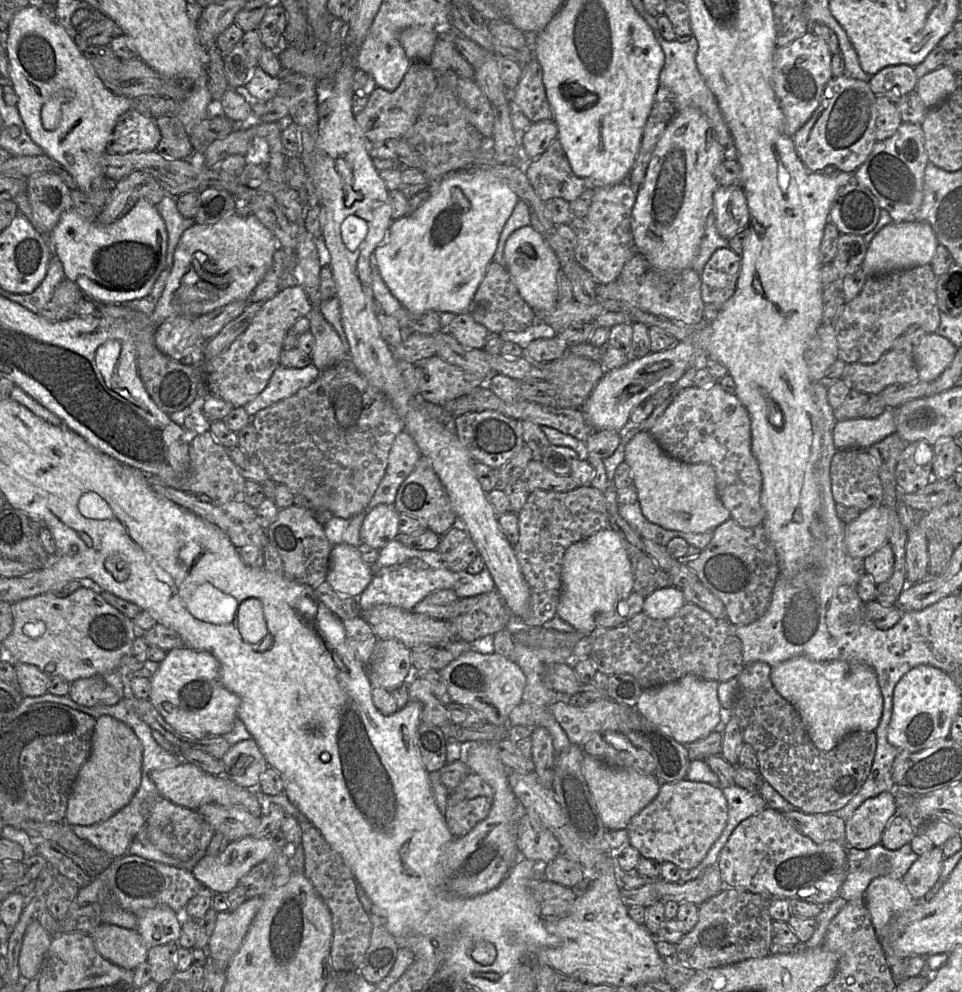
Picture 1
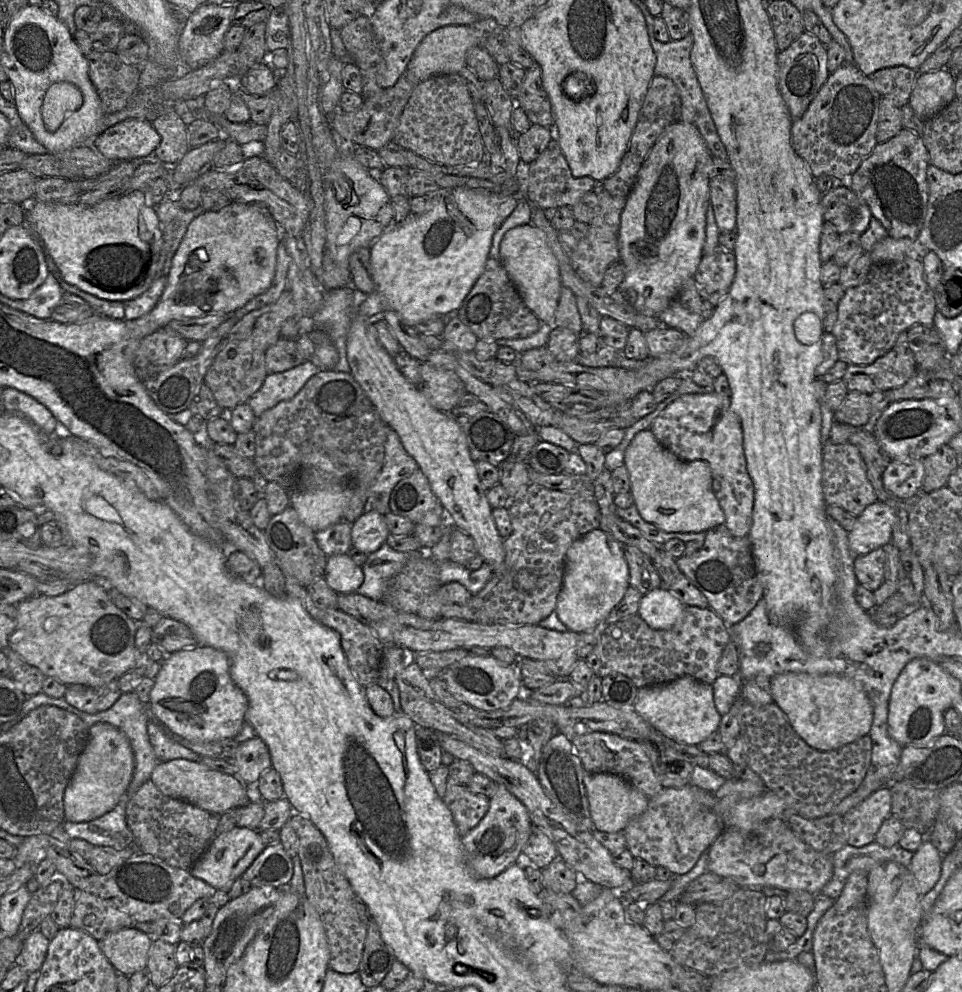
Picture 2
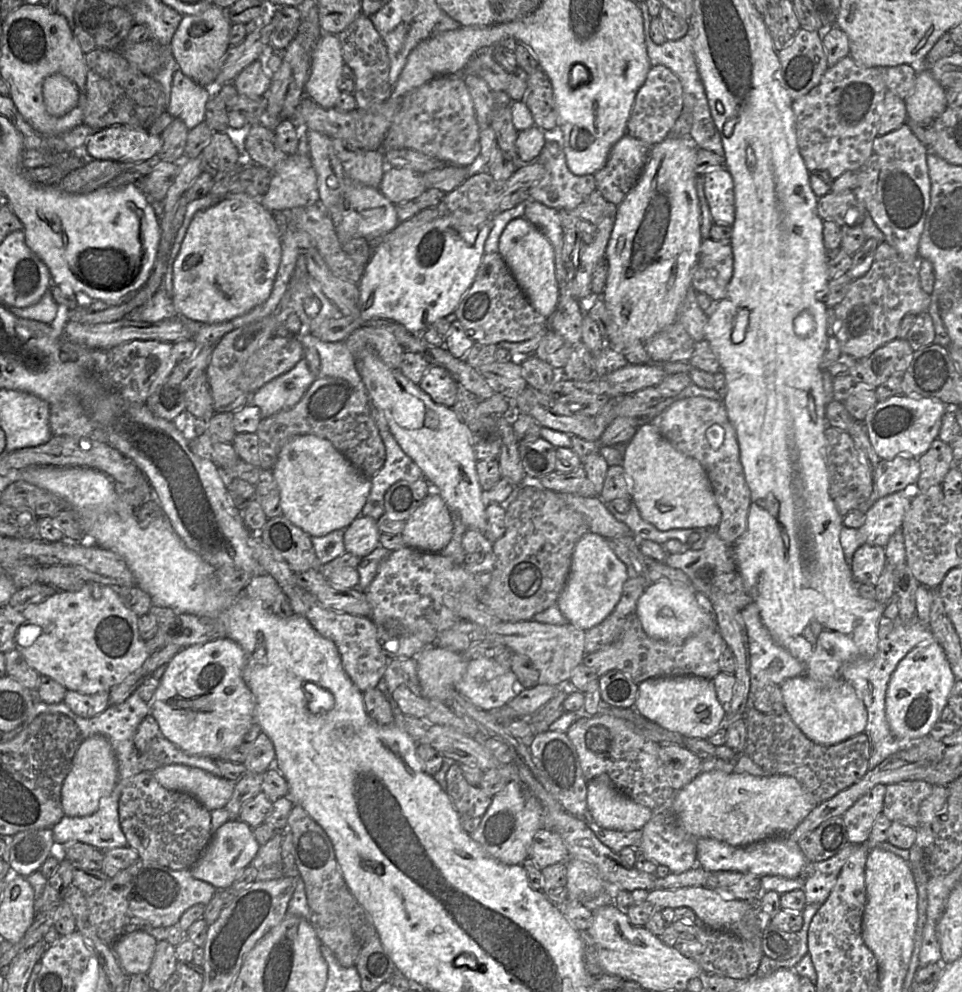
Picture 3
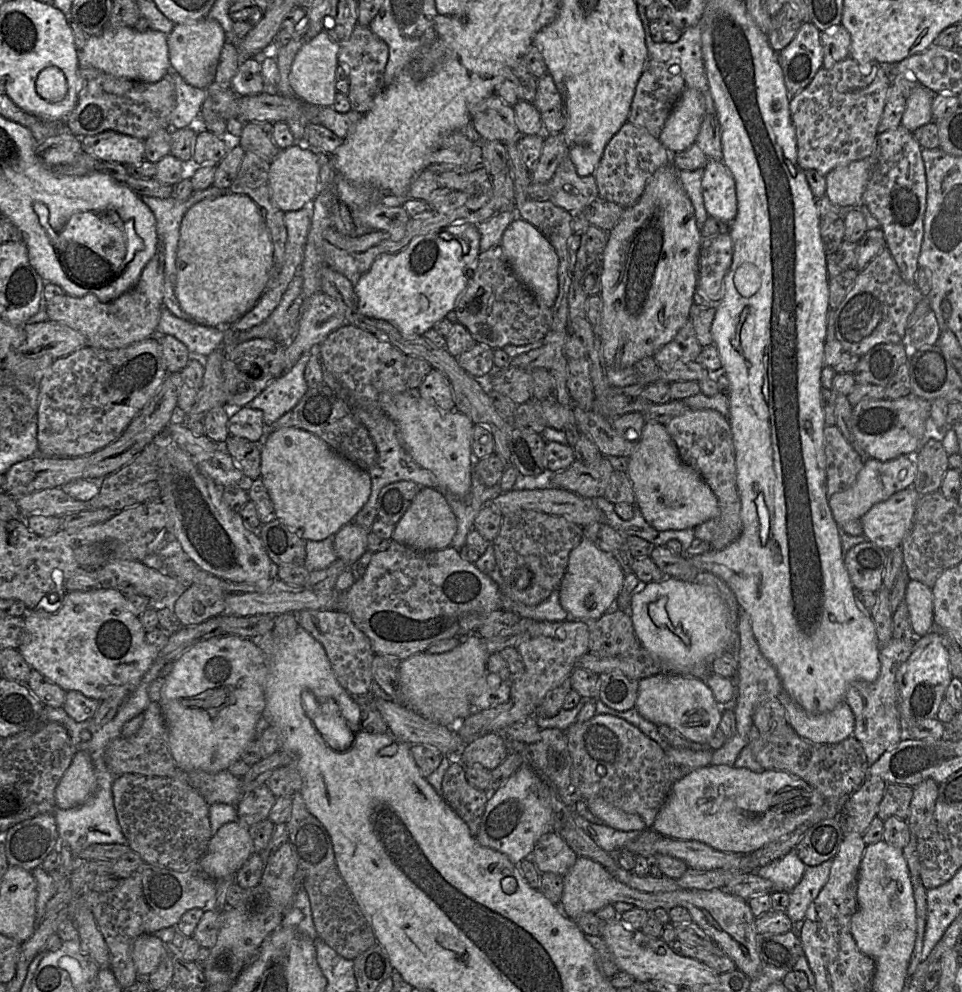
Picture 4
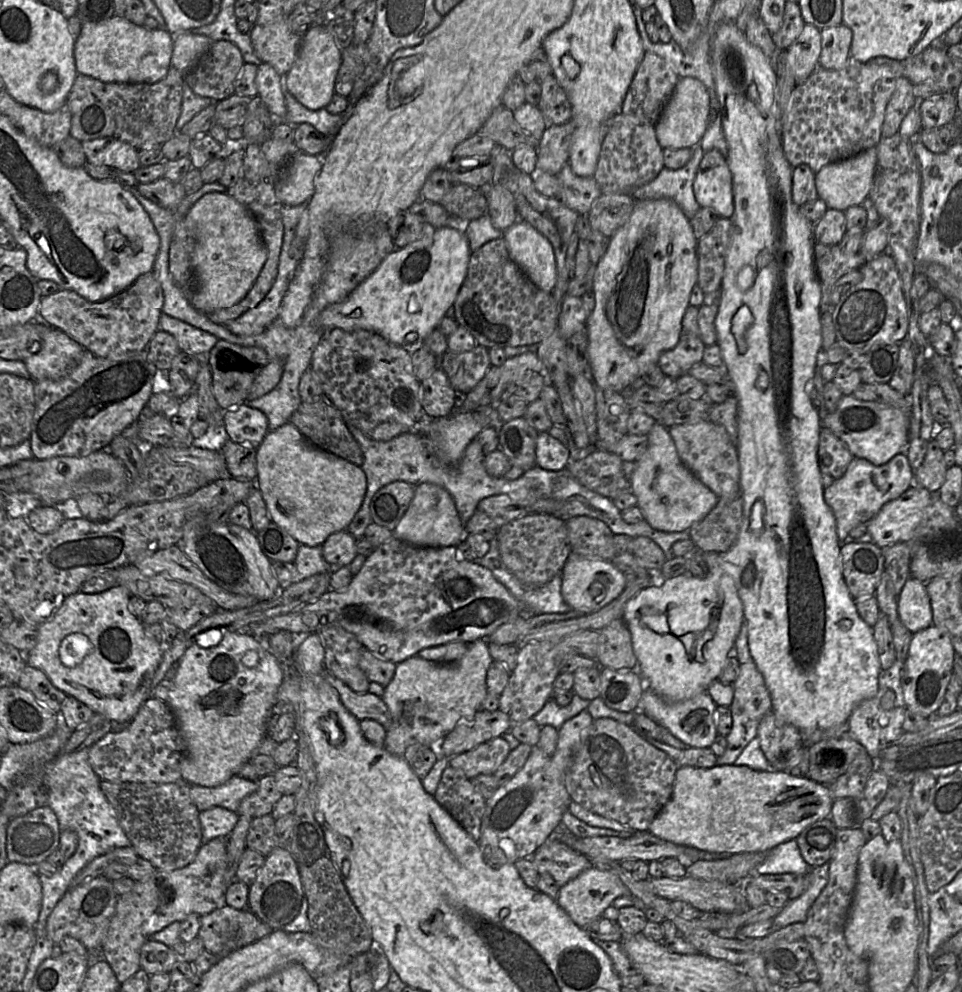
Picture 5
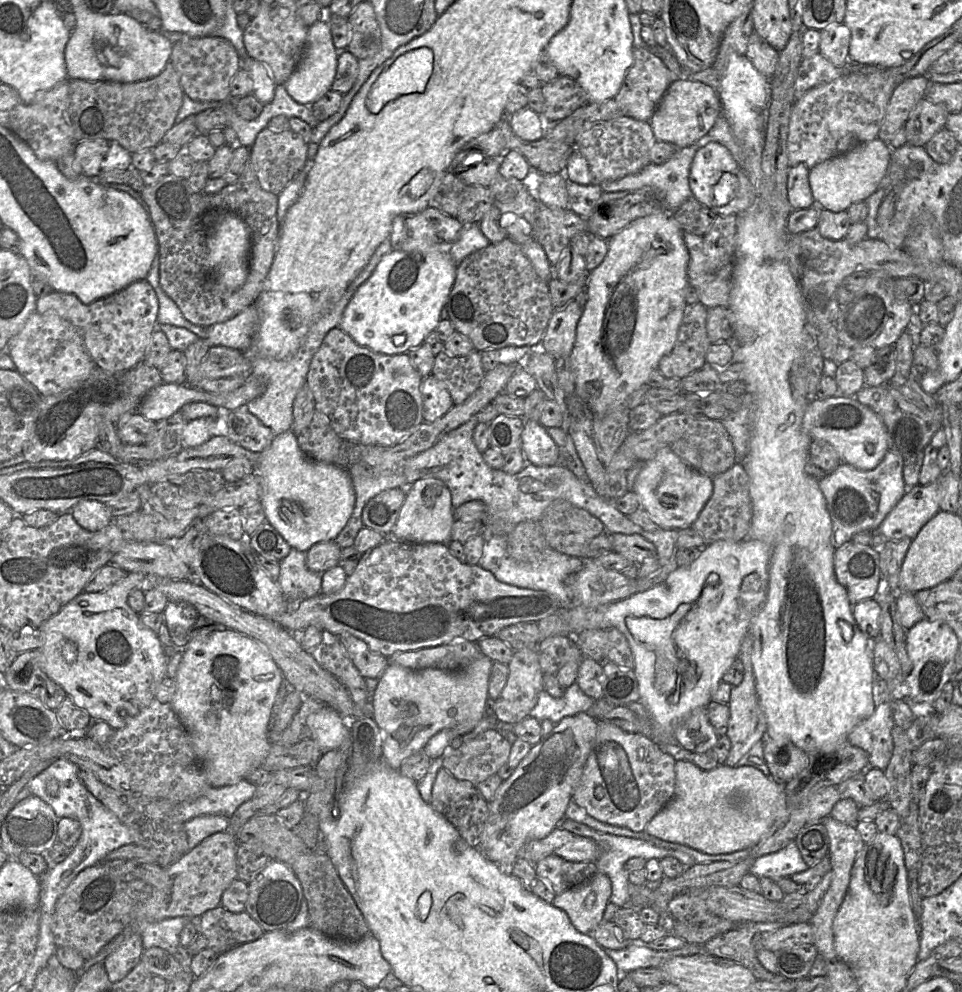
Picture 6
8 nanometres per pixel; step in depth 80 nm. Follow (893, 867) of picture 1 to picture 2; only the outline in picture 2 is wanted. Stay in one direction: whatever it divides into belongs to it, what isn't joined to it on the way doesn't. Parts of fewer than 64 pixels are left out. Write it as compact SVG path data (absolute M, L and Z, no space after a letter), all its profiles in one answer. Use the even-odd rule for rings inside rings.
M875 841L862 847L847 844L832 855L833 874L819 896L838 898L847 878L855 871L863 871L867 875L875 866L891 861L909 867L912 858L913 852L899 844L892 847L884 847Z

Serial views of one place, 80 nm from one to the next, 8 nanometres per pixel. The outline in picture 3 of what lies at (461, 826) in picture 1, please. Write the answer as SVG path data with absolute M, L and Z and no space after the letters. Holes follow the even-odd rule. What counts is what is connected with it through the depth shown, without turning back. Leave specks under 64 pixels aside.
M454 763L446 774L446 793L458 812L461 825L473 833L487 811L492 797L478 786L470 785L464 778L460 764Z

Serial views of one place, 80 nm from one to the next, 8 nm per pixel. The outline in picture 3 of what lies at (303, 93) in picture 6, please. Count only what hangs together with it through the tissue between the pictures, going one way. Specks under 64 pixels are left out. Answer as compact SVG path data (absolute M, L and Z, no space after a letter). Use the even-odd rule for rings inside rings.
M322 34L312 51L306 97L322 108L333 108L341 93L338 82L343 65L338 35Z

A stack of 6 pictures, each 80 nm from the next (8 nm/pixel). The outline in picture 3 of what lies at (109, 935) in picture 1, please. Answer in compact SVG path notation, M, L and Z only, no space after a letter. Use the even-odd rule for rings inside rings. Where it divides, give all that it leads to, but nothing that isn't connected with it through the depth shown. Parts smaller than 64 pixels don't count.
M137 930L120 937L112 949L121 968L131 976L148 973L157 942L146 931Z

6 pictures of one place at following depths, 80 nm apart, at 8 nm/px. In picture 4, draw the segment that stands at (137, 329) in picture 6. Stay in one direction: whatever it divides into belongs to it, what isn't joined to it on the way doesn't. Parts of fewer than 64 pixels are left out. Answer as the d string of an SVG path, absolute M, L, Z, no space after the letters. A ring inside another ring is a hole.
M157 251L143 269L137 283L117 299L103 303L93 295L76 297L65 293L45 301L49 320L82 333L88 347L105 350L120 349L154 337L163 307L164 269L164 255Z

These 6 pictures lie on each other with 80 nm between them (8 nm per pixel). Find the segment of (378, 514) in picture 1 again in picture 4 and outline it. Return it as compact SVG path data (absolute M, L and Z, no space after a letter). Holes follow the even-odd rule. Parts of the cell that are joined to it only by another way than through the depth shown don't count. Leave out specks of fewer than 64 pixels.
M355 523L344 526L334 536L334 550L338 559L350 566L356 562L367 549L367 537L370 530L366 530Z

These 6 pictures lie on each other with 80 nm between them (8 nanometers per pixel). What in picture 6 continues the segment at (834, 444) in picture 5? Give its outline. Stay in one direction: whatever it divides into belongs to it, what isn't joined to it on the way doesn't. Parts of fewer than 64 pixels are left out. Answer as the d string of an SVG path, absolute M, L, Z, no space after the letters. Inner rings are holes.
M812 440L805 471L820 480L834 472L842 463L831 444L823 440Z

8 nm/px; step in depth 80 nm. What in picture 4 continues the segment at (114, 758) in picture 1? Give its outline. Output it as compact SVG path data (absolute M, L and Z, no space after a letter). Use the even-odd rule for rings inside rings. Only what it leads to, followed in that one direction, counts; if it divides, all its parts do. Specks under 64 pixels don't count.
M78 750L55 789L57 808L71 809L87 801L96 789L93 763L88 752Z

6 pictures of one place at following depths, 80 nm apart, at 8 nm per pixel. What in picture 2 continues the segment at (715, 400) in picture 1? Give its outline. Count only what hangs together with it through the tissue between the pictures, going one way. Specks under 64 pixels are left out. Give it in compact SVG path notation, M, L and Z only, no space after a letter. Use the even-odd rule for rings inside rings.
M714 390L703 394L684 394L662 411L650 430L658 442L678 458L702 460L709 464L713 489L725 513L724 525L734 536L748 536L753 523L755 487L747 470L741 421L731 408L730 397Z

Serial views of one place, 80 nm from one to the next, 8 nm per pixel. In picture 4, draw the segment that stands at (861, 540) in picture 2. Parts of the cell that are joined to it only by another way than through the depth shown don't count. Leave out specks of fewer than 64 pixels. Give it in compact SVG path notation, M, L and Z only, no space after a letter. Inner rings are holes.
M909 486L875 504L861 518L863 535L885 550L901 545L911 529L920 497L915 487Z

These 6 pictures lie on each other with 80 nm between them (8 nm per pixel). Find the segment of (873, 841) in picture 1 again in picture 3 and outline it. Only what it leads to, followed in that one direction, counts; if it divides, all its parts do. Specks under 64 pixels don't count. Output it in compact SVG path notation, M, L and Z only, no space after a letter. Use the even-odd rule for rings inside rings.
M878 784L857 800L842 816L848 842L866 843L877 817L882 814L886 785Z

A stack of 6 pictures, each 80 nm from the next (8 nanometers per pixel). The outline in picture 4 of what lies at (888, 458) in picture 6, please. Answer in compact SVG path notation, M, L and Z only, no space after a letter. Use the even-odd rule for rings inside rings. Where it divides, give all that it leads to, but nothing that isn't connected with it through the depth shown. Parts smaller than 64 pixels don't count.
M901 455L890 461L865 458L854 483L847 489L829 496L829 505L839 527L853 519L862 518L875 504L913 486L917 475L916 455Z

